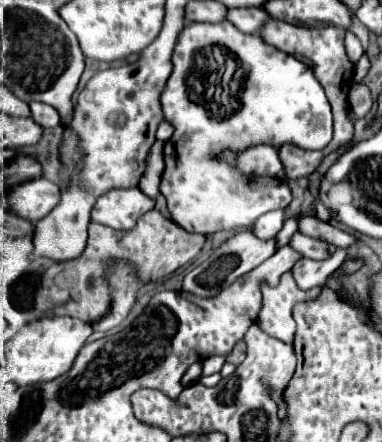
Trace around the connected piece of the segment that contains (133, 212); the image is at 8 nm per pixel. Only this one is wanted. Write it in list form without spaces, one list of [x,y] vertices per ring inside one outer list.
[[[137,187],[111,189],[97,199],[91,211],[91,219],[111,229],[129,231],[135,227],[139,215],[151,211],[153,205],[155,201],[143,195]]]

